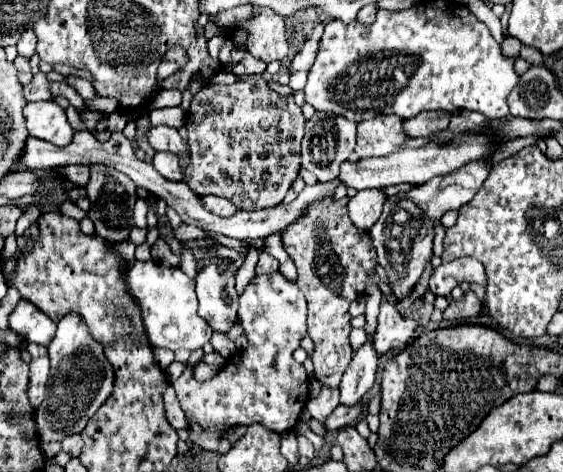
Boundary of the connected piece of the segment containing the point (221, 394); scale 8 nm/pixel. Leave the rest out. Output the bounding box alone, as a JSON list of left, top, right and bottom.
[172,273,308,433]

